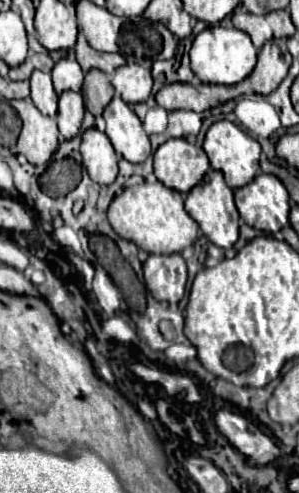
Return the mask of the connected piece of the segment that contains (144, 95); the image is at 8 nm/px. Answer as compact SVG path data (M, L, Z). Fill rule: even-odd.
M146 58L142 64L128 60L114 72L112 86L122 96L126 104L140 104L150 98L153 78L151 74L152 60Z

